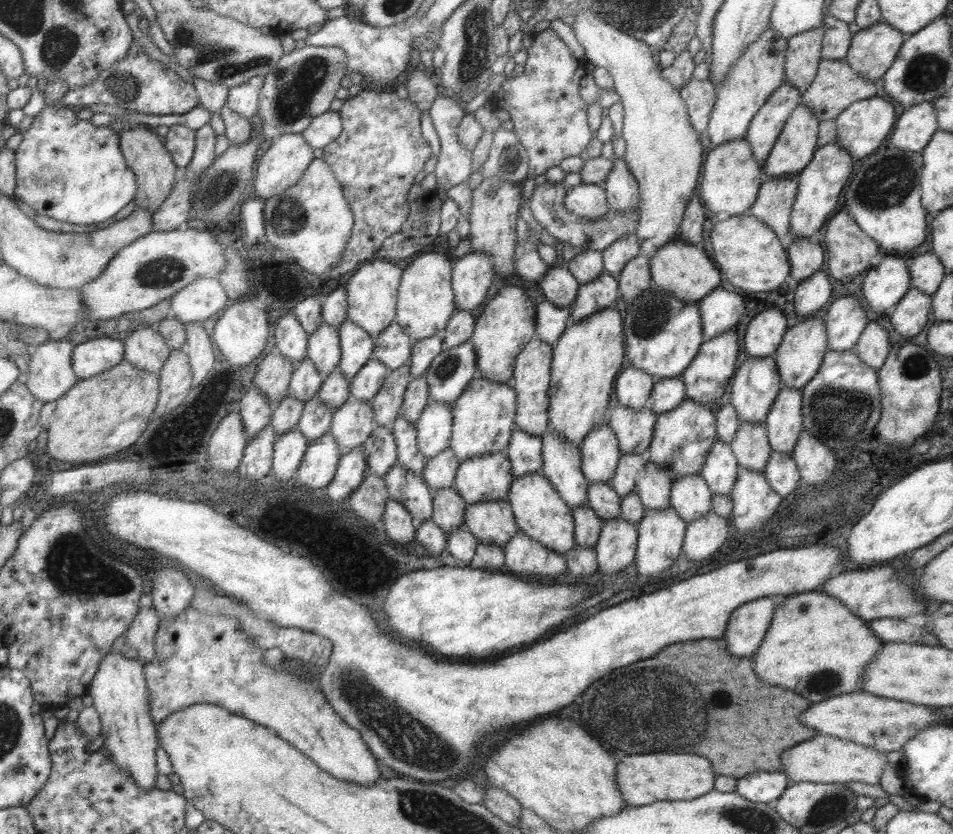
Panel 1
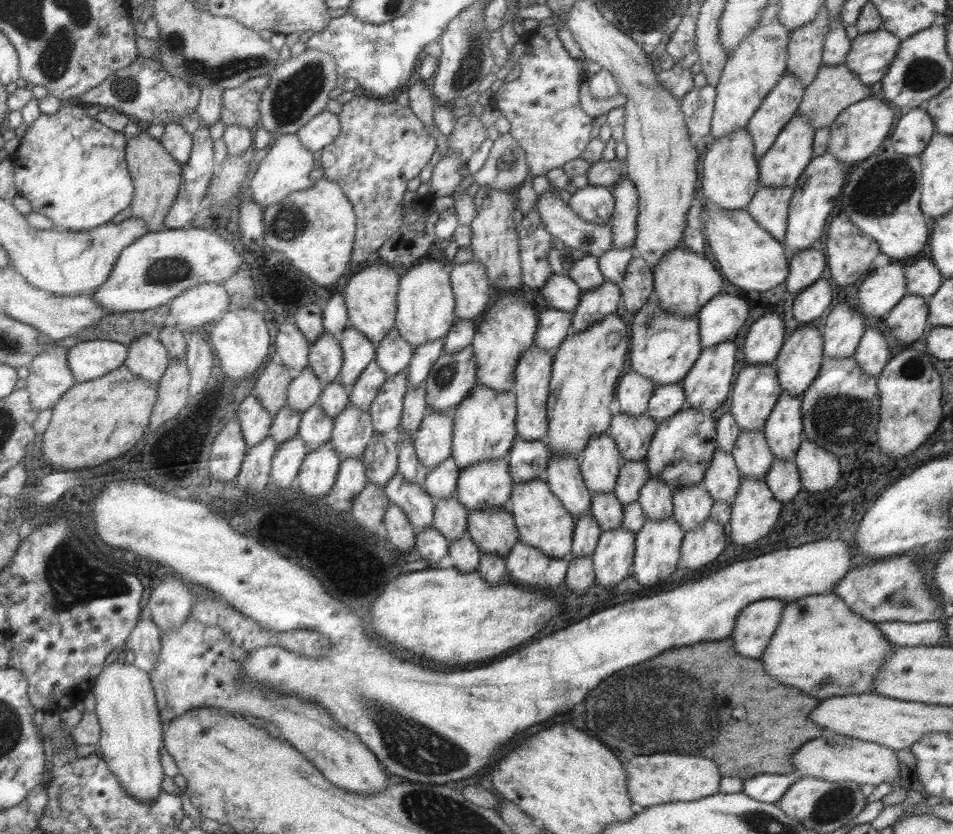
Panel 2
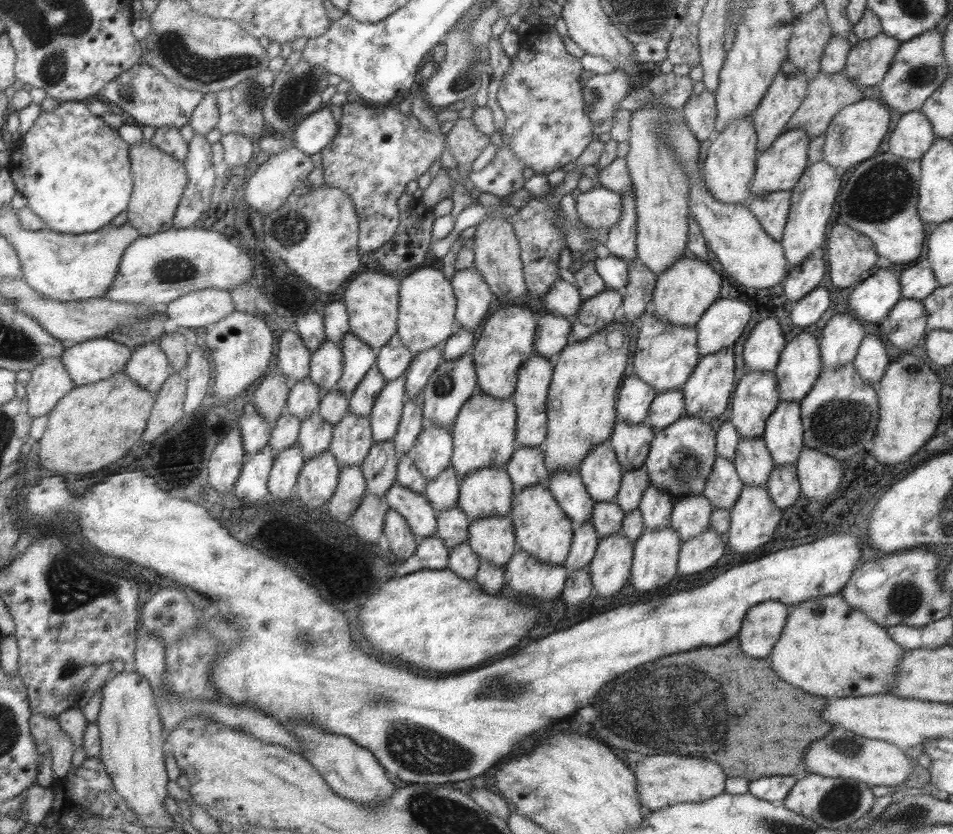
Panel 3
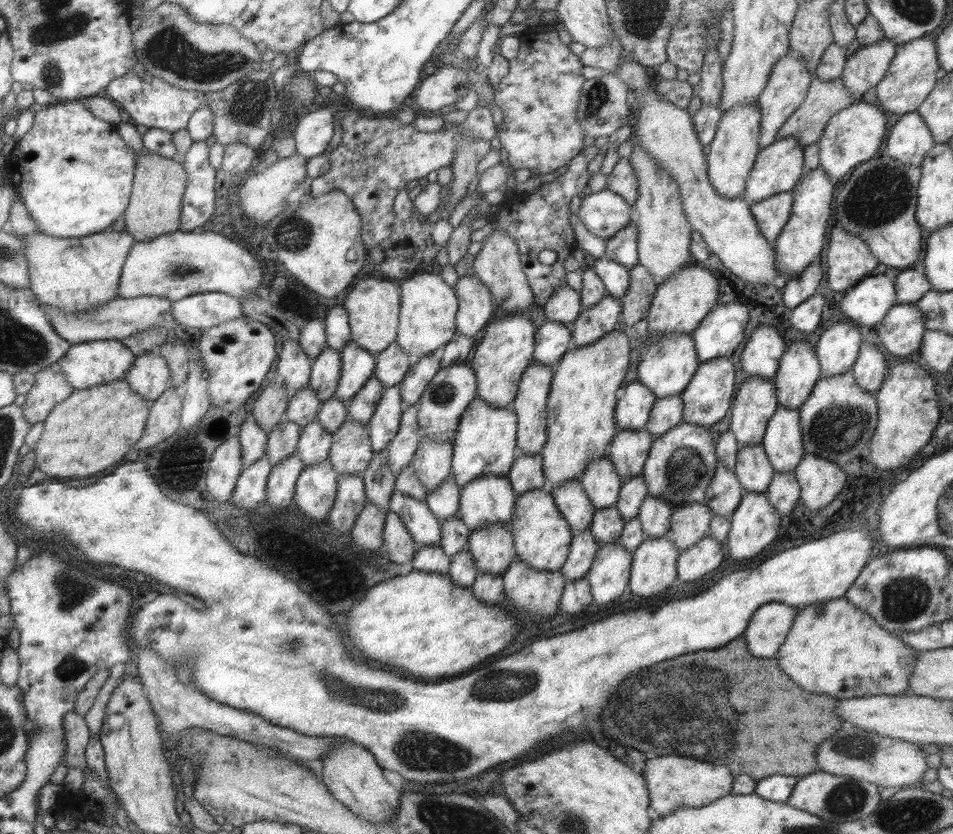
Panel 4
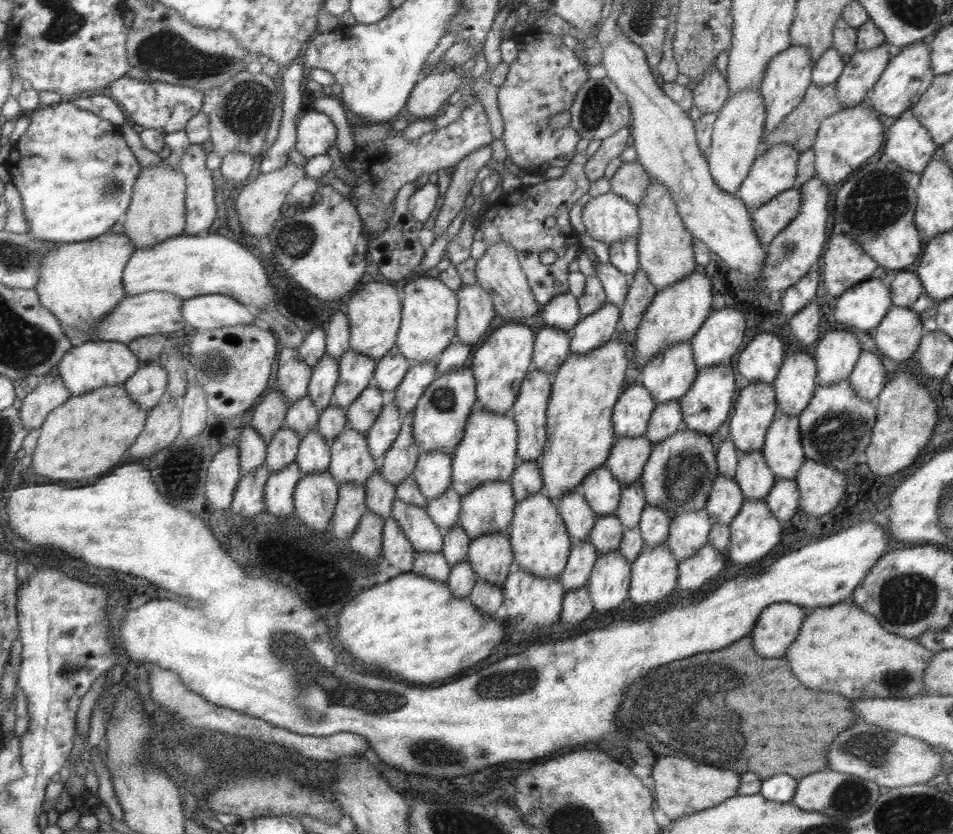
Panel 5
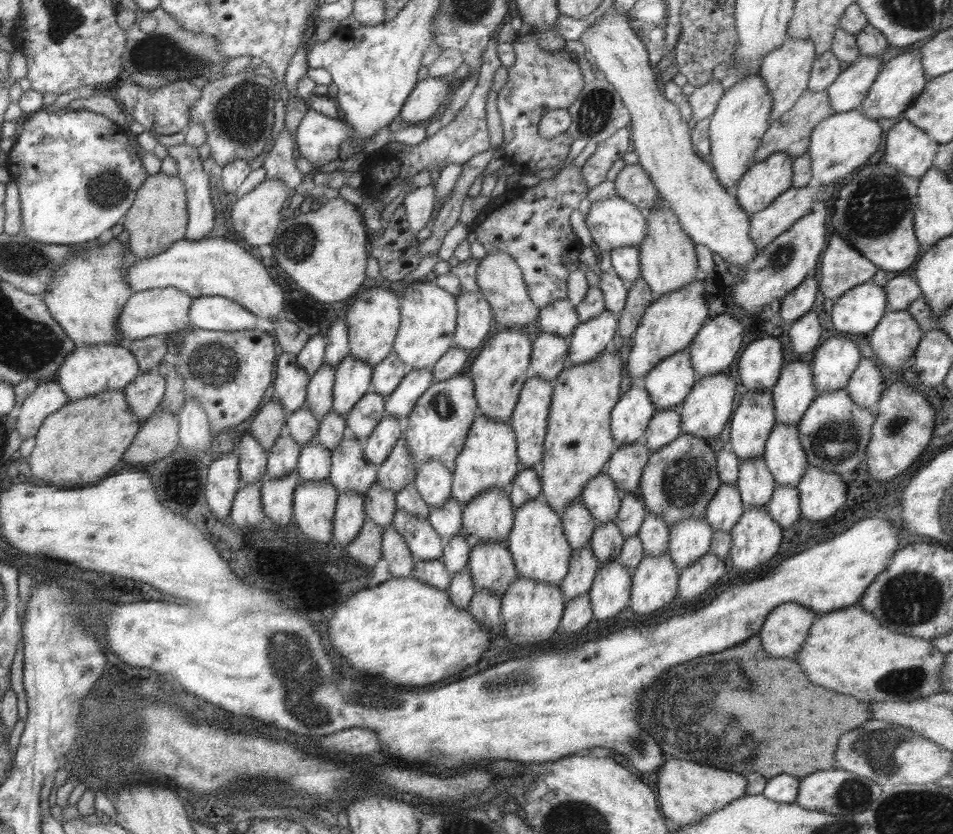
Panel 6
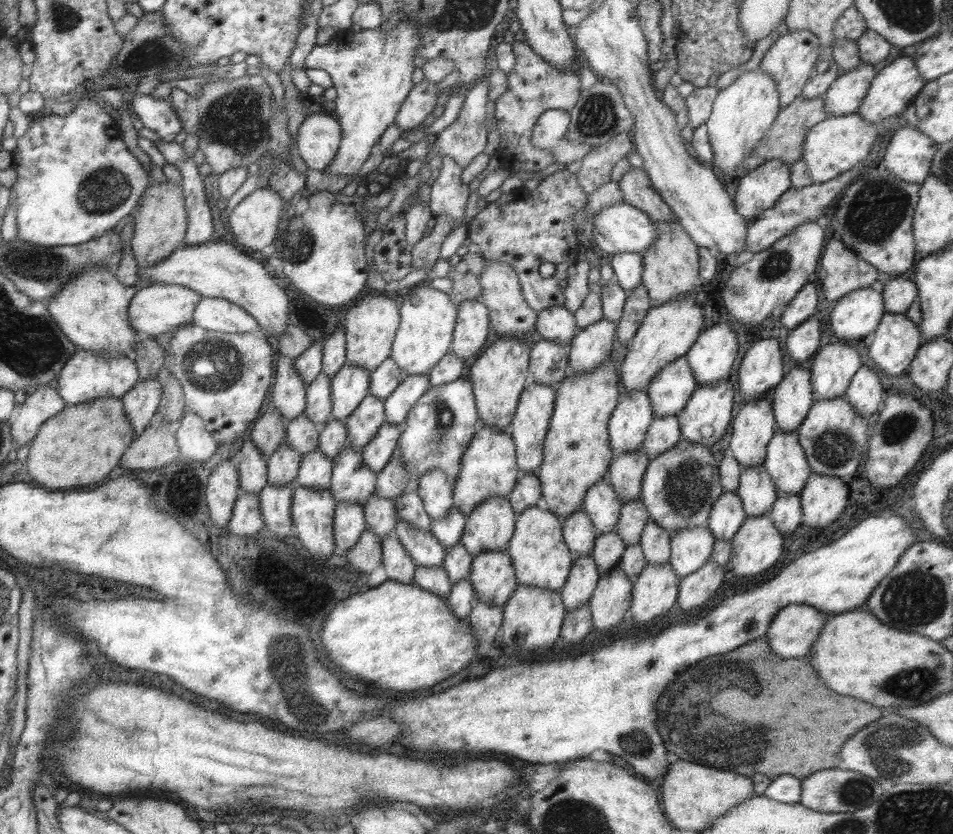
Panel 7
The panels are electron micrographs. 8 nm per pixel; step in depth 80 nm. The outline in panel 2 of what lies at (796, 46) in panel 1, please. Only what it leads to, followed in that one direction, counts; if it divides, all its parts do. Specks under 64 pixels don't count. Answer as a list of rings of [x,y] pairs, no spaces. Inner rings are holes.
[[[821,6],[813,21],[789,32],[786,70],[805,87],[815,79],[822,65],[822,48],[829,22],[826,8]]]

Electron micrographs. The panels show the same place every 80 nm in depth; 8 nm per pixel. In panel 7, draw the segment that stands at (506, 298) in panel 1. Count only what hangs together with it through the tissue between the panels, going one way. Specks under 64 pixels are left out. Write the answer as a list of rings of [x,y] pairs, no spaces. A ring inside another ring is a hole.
[[[499,336],[467,368],[466,377],[472,384],[478,418],[483,424],[496,429],[507,430],[514,415],[520,392],[527,380],[530,379],[528,372],[529,355],[530,348],[520,336]]]

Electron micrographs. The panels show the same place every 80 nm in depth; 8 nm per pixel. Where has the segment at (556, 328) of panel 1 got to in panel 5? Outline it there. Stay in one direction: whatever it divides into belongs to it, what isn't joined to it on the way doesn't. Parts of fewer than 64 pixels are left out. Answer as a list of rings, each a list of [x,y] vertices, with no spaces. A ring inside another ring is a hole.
[[[544,325],[534,338],[531,367],[553,376],[570,353],[570,332]]]

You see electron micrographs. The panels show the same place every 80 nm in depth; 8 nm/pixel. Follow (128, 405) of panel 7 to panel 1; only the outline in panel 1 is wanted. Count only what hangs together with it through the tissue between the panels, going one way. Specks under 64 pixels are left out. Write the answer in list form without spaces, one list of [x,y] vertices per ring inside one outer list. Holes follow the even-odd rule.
[[[139,323],[121,341],[124,359],[145,373],[157,375],[171,351],[157,328],[149,323]]]

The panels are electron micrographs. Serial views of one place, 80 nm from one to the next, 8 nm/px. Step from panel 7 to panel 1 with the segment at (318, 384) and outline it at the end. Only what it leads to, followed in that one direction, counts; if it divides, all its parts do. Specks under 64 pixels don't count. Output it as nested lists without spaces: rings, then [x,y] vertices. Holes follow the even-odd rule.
[[[322,322],[312,330],[307,337],[306,357],[325,376],[337,370],[340,359],[338,329]]]

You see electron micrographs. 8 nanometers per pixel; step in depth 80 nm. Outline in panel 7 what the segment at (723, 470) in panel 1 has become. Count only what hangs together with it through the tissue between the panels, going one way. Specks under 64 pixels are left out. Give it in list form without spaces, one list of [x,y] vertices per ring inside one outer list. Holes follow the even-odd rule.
[[[723,492],[709,512],[707,527],[715,539],[730,540],[746,515],[735,492]]]

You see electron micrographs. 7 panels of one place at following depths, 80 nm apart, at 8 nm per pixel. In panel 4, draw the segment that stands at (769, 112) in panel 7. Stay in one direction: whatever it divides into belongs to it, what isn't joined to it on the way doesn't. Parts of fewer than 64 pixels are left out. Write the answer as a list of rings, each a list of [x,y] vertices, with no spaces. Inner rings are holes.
[[[756,100],[749,104],[738,104],[719,119],[709,152],[706,156],[706,169],[710,185],[723,198],[742,198],[747,177],[760,150],[759,105]]]

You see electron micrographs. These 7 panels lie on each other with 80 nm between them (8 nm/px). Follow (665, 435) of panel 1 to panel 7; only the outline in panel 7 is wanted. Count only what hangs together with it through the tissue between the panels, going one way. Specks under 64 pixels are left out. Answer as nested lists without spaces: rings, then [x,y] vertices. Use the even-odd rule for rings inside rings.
[[[679,439],[671,448],[656,454],[645,467],[641,479],[640,502],[650,521],[675,533],[685,528],[705,528],[713,502],[723,494],[718,466],[709,448],[699,443]]]

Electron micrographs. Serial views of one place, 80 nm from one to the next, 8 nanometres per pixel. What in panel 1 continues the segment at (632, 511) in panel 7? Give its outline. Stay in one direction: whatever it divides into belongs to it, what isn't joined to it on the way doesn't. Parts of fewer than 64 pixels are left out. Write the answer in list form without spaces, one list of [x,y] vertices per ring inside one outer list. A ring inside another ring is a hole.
[[[622,453],[616,462],[613,474],[608,478],[608,485],[619,496],[623,498],[629,494],[631,489],[635,489],[635,479],[638,472],[643,470],[647,462],[646,455]]]

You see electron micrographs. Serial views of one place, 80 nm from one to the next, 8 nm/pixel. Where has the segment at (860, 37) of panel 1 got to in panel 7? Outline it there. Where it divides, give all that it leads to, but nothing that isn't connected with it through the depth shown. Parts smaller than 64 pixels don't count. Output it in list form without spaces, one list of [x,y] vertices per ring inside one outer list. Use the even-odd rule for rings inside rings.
[[[861,62],[855,70],[841,74],[828,86],[823,100],[829,115],[845,116],[856,112],[875,77],[873,67],[871,63]]]

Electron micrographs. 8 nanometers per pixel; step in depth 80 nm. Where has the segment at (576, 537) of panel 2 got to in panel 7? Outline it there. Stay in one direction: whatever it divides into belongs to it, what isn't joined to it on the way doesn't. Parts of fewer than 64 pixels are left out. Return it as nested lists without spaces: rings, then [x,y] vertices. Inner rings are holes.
[[[591,556],[573,557],[569,575],[560,588],[560,597],[566,609],[574,609],[587,603],[595,588],[599,571]]]

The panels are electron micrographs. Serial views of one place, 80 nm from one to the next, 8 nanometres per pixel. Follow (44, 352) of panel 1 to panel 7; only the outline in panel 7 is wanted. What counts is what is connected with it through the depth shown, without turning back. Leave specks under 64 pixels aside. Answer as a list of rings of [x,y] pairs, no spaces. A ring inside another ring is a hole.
[[[54,383],[35,387],[34,392],[20,404],[17,417],[10,423],[13,440],[19,447],[29,443],[41,424],[55,416],[65,405]]]

